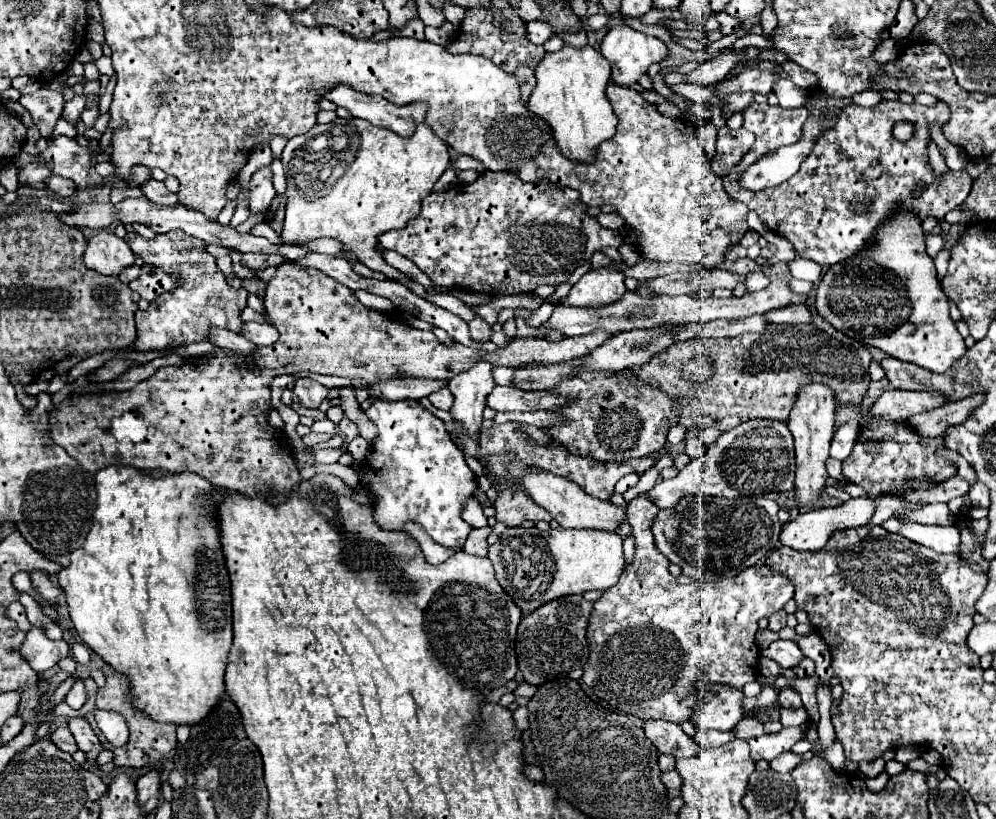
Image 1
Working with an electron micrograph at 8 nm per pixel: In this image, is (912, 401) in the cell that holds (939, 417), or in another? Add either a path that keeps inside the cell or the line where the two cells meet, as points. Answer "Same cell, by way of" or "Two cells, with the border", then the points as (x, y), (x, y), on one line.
Two cells, with the border (908, 421), (912, 416), (945, 406), (949, 401)

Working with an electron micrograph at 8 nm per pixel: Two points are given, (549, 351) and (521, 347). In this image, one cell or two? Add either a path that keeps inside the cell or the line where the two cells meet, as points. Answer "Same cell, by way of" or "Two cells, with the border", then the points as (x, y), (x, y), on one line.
Same cell, by way of (536, 352)

